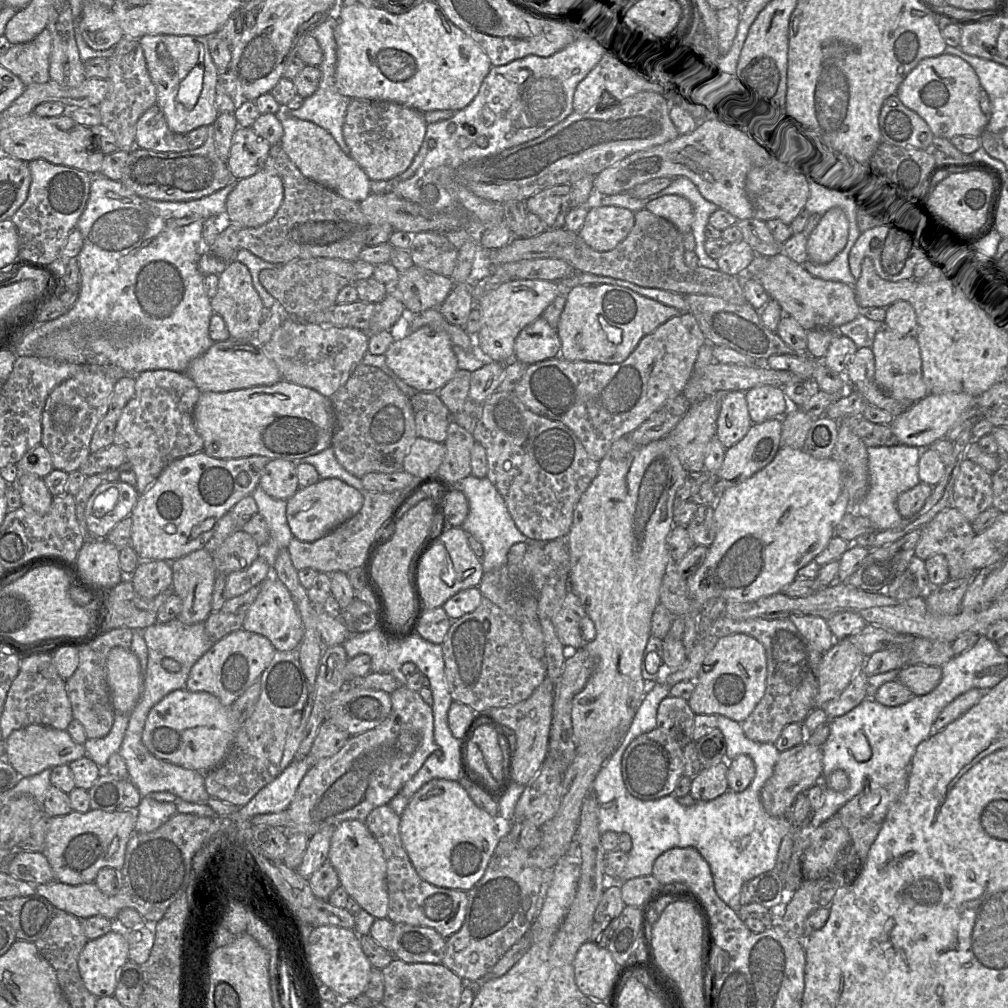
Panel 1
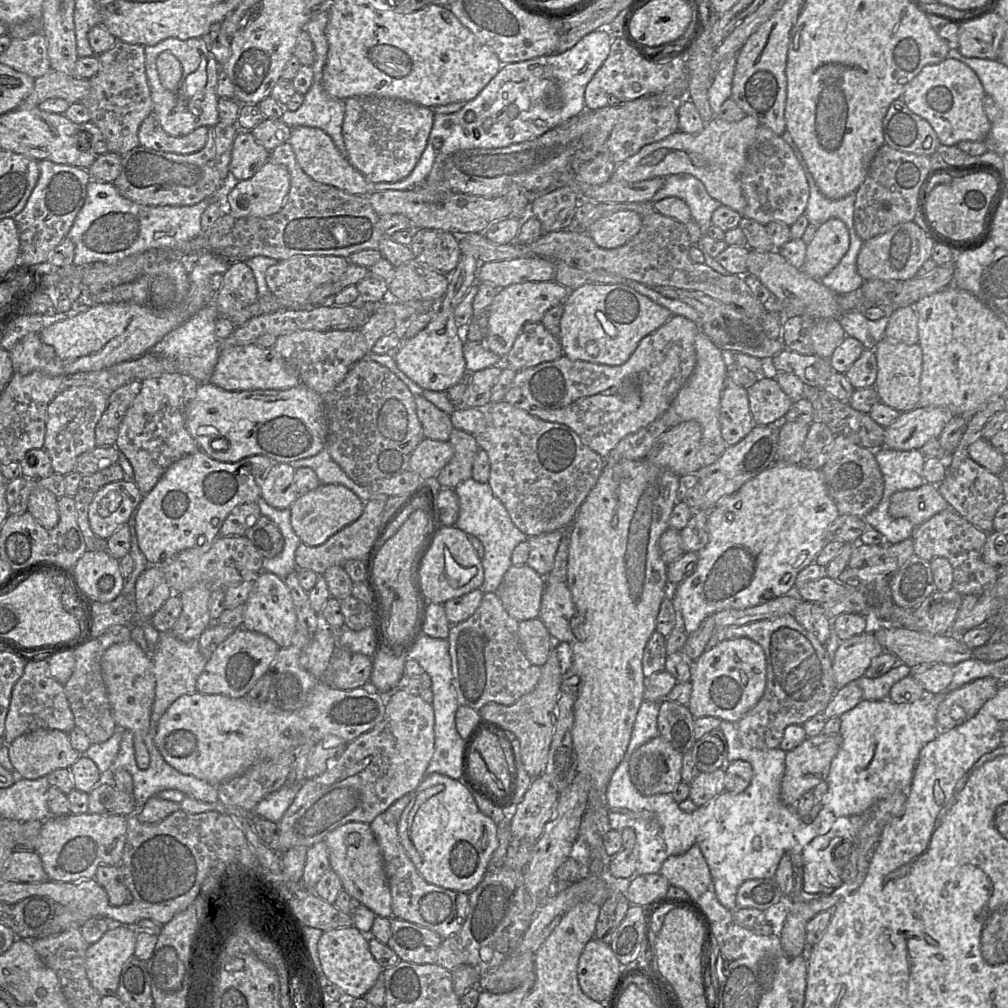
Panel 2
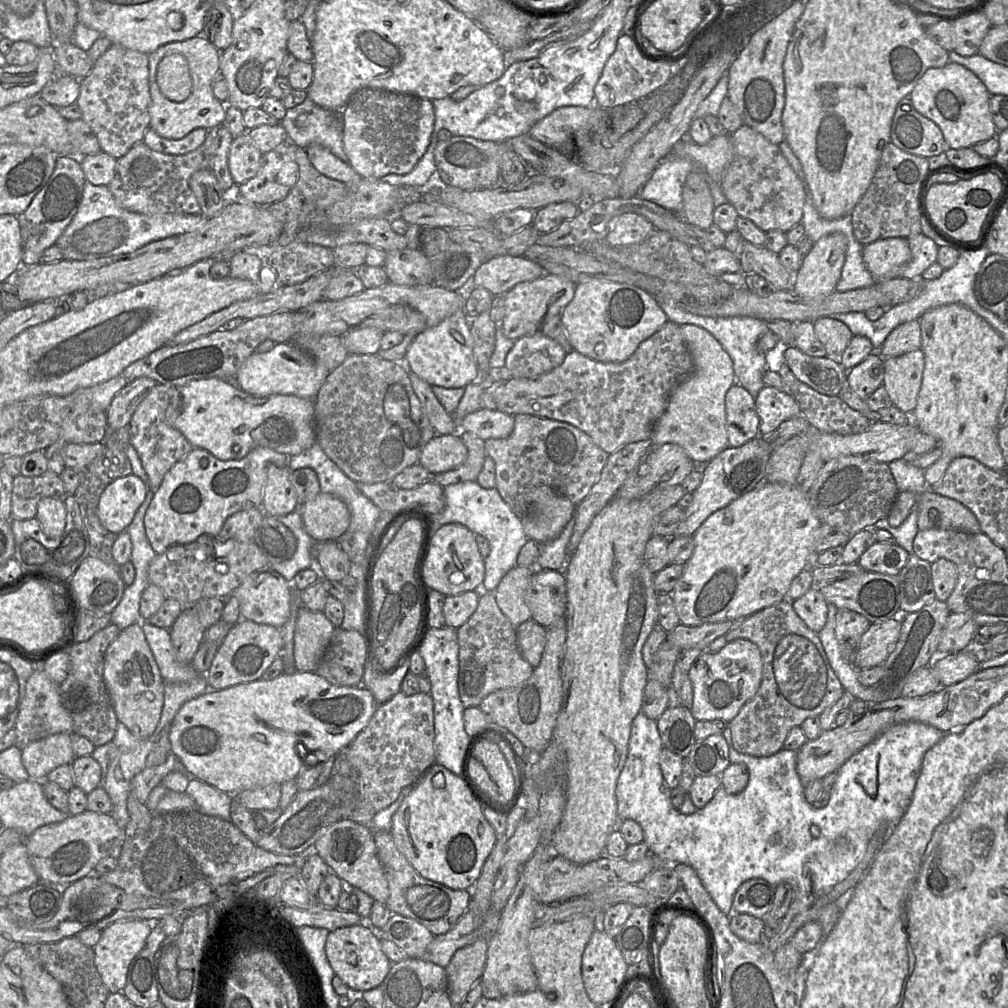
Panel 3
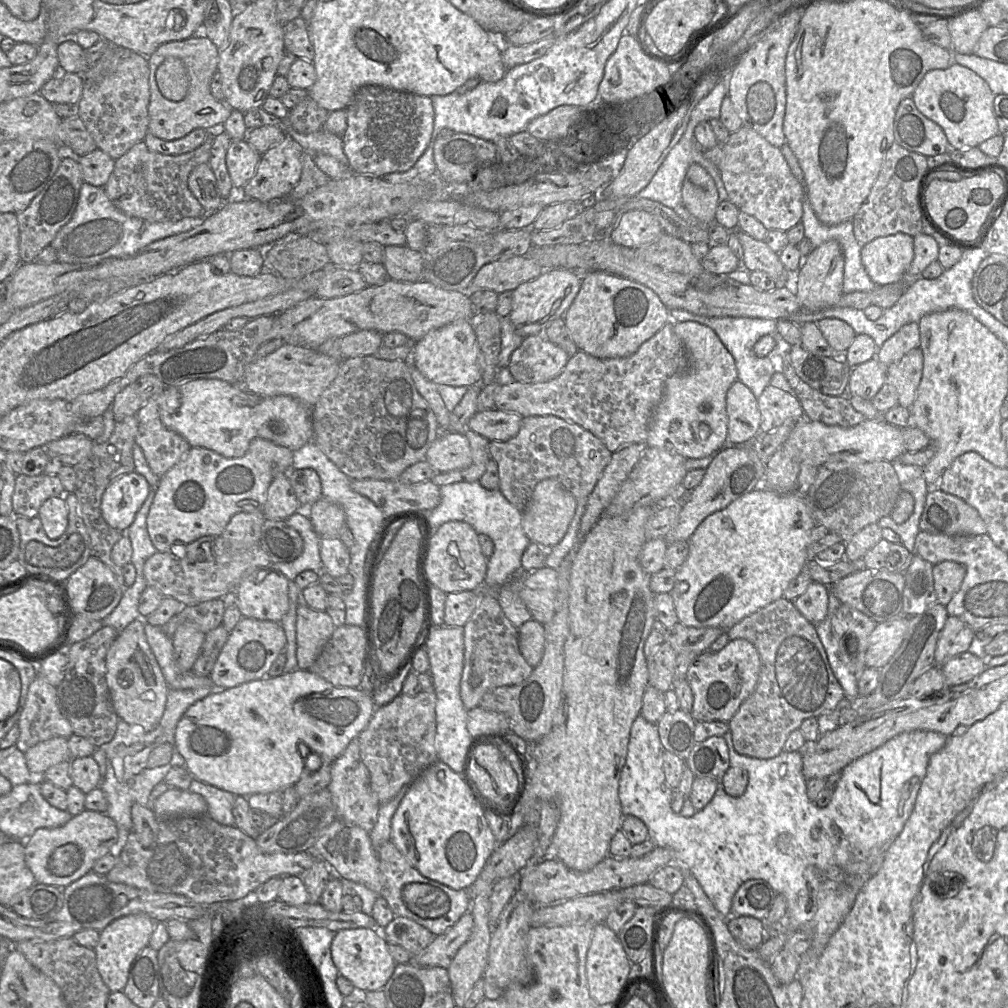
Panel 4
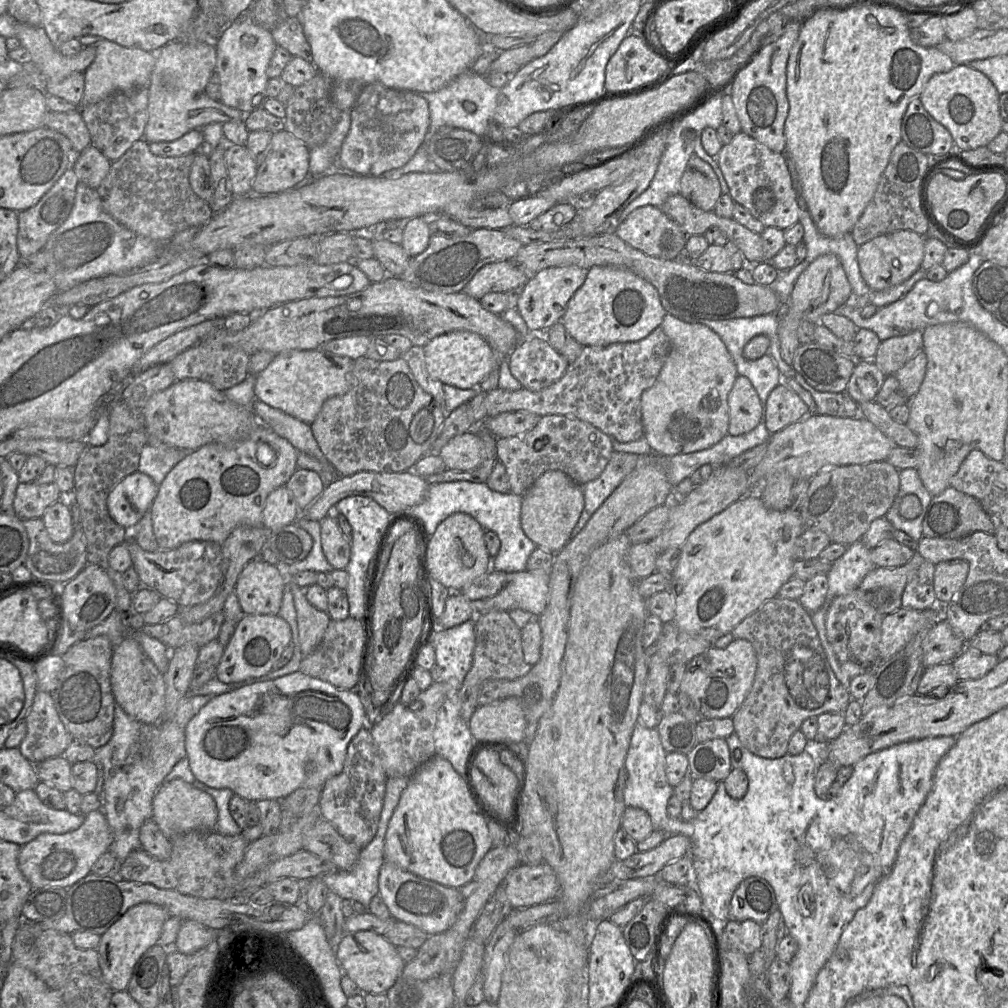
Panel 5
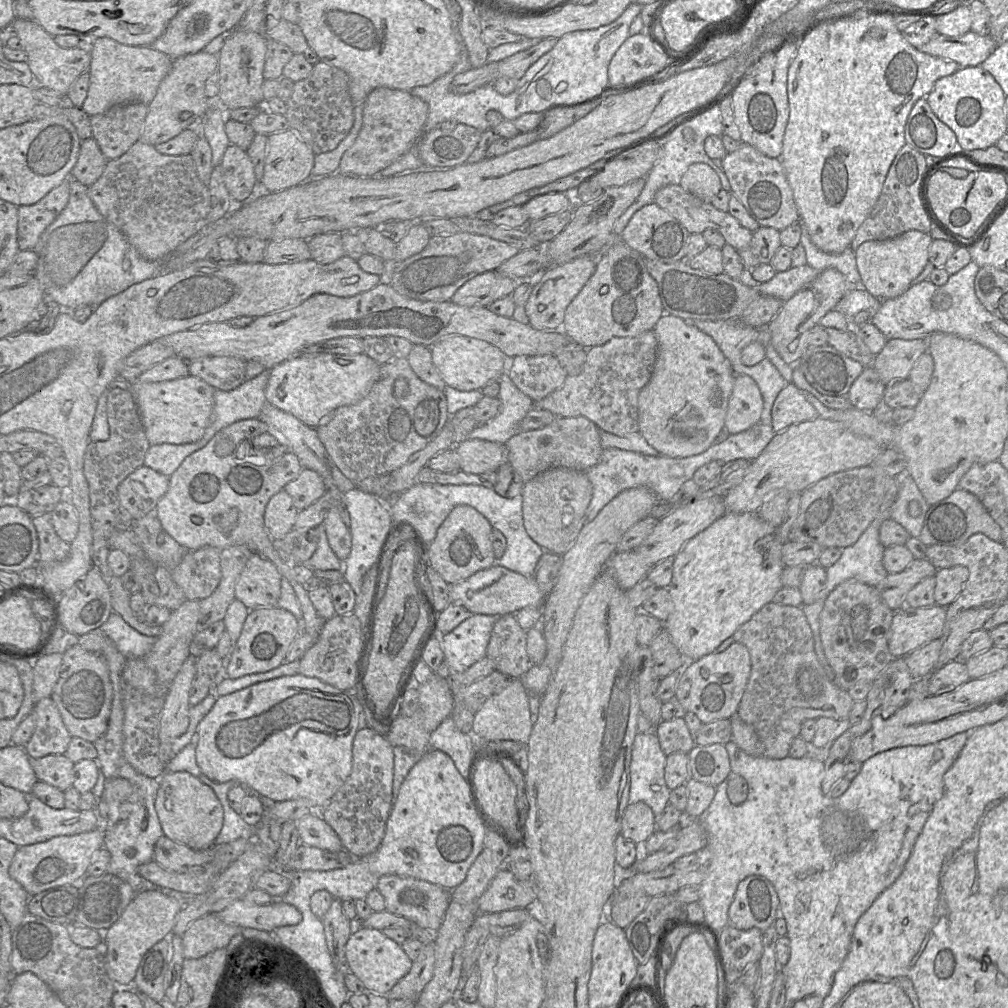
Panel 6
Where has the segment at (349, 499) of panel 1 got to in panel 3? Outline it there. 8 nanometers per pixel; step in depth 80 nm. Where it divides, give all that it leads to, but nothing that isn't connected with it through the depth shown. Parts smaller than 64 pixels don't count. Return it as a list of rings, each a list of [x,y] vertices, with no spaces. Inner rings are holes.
[[[320,492],[298,508],[303,527],[314,542],[336,540],[351,522],[348,505],[339,497]]]

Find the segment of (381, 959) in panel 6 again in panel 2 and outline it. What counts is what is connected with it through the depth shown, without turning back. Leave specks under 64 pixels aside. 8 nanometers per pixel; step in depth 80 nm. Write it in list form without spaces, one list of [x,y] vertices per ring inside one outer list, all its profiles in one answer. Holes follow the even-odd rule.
[[[353,925],[324,931],[318,941],[318,955],[324,975],[331,984],[336,985],[343,991],[347,1000],[364,997],[375,985],[377,979],[382,975],[384,970],[370,952],[368,936]]]

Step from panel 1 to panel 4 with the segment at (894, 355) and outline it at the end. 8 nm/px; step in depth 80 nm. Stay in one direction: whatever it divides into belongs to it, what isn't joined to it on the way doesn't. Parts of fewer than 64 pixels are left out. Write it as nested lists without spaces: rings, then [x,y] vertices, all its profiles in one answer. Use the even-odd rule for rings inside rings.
[[[915,349],[886,367],[886,383],[895,388],[899,406],[910,409],[914,403],[922,378],[923,361],[921,349]]]

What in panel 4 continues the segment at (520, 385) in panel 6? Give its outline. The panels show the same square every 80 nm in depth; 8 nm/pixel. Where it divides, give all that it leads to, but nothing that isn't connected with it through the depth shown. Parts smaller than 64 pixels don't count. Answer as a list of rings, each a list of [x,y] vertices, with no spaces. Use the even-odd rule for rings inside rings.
[[[543,334],[529,335],[512,352],[508,368],[516,381],[545,382],[562,371],[569,357]]]

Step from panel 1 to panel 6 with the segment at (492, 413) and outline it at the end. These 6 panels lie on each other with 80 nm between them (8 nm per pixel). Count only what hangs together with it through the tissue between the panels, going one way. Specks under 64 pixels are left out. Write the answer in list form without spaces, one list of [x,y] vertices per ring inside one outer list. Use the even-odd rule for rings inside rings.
[[[557,417],[543,428],[520,432],[510,438],[504,444],[507,463],[523,484],[550,468],[563,467],[585,472],[600,461],[604,451],[599,430],[596,424],[585,417]]]

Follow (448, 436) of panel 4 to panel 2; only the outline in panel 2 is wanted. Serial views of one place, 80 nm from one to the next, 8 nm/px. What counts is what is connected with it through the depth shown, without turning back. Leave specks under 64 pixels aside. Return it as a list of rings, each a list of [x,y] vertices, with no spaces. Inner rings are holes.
[[[423,438],[411,454],[408,470],[417,473],[423,481],[433,481],[451,460],[453,453],[449,441]]]

